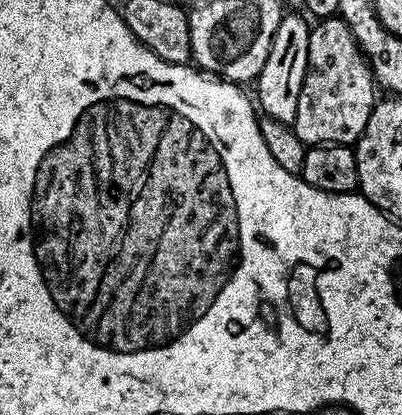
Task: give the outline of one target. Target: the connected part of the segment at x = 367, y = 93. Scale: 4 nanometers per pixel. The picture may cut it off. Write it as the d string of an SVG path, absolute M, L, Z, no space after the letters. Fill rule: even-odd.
M339 17L319 20L309 30L308 36L310 70L302 81L302 93L298 93L295 133L305 145L355 144L366 129L366 121L370 121L372 108L378 102L378 88L368 68L368 61L354 41L350 29Z

